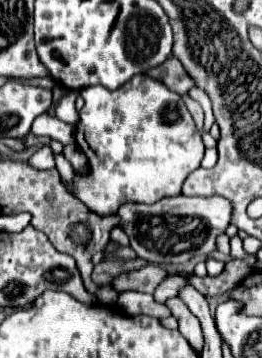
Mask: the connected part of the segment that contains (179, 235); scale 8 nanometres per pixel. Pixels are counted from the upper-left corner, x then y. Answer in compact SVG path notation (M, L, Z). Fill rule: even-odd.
M176 195L176 197L160 199L154 205L124 203L118 209L118 215L122 219L120 227L130 237L130 247L136 251L138 257L142 257L146 261L152 261L152 263L186 263L186 261L190 261L194 257L208 259L216 251L216 237L222 235L226 231L226 227L230 225L232 207L230 207L228 199L222 199L218 195L212 195L212 197L184 197L184 195Z

